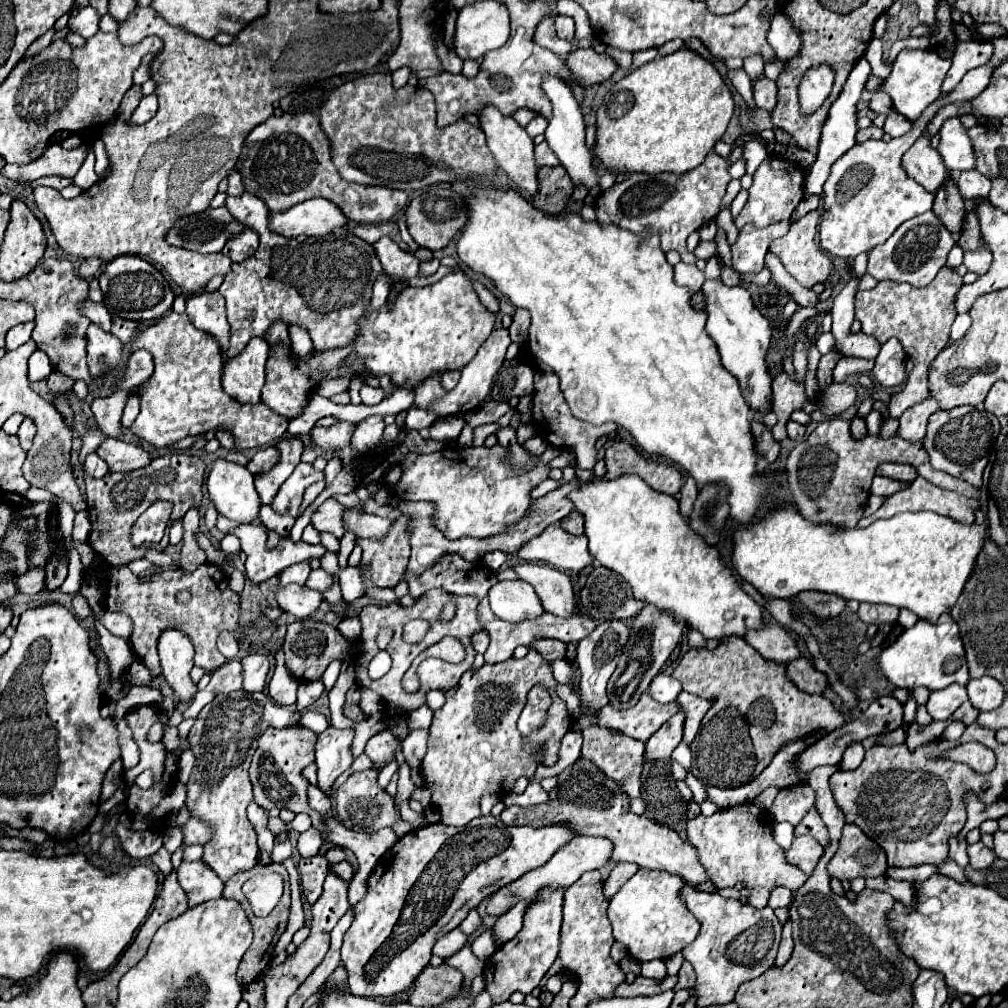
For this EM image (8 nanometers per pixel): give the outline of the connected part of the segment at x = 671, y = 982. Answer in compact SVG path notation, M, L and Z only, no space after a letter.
M637 976L633 984L619 984L615 990L615 996L655 996L665 990L673 990L677 984L677 976L665 976L663 980L649 980L643 976Z

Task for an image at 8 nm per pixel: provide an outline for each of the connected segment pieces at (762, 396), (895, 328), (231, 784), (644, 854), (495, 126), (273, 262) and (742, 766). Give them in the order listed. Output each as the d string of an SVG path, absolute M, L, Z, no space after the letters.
M721 278L705 280L701 288L705 296L705 312L707 312L707 334L717 344L723 366L737 376L743 396L751 404L753 410L767 412L769 396L771 396L771 376L767 376L765 352L771 340L773 324L759 312L751 294L743 286L725 286Z
M943 266L935 276L935 280L923 288L883 280L873 290L857 290L855 320L861 322L863 332L867 336L873 336L881 344L885 344L891 336L895 336L903 344L903 350L909 356L909 360L913 362L913 372L907 378L905 390L891 396L889 402L891 418L899 418L905 408L919 404L929 396L929 364L949 342L949 330L957 316L955 296L961 286L963 278L953 268Z
M239 690L223 702L209 702L199 712L187 736L197 764L187 784L185 806L191 816L197 816L217 828L213 840L205 846L203 862L209 864L223 882L235 872L249 870L257 864L257 834L245 814L245 808L253 802L253 790L247 774L253 756L253 742L269 724L285 728L293 716L293 710L273 702L265 692L247 694Z
M579 758L573 766L563 770L559 774L559 788L549 792L553 798L549 804L539 806L509 806L501 812L501 822L507 826L549 826L557 822L569 822L577 834L589 834L589 836L605 836L613 842L615 850L611 854L611 860L615 862L635 862L643 868L655 868L665 870L671 874L679 874L687 884L699 886L709 882L709 874L699 864L697 848L693 848L689 842L681 840L675 830L667 826L659 826L653 820L645 816L637 816L629 812L629 798L619 788L615 780L609 780L603 776L591 762Z
M493 106L485 108L483 114L479 116L479 120L481 120L481 128L487 136L487 146L497 160L497 166L517 184L519 190L527 192L529 196L535 196L535 192L539 190L539 186L537 186L537 166L535 166L535 156L533 156L535 146L533 146L533 140L527 136L525 128L521 128L511 116L503 116Z
M251 192L237 198L227 196L225 206L237 220L243 220L243 224L261 236L257 252L233 264L231 274L225 276L219 288L221 296L227 300L227 318L231 324L229 358L239 356L251 338L265 338L275 322L305 328L317 352L351 346L355 336L359 336L359 322L367 312L375 280L385 274L389 282L395 284L395 278L383 272L373 244L355 238L347 228L335 230L323 238L309 238L303 244L279 236L267 226L267 204Z
M737 636L725 640L711 652L689 650L683 658L677 660L673 678L683 684L685 692L691 692L695 696L705 696L713 702L701 722L699 734L691 742L691 754L693 754L691 772L699 780L705 780L715 786L739 786L739 784L751 782L755 776L761 774L763 768L771 764L773 756L787 742L799 740L803 736L811 736L819 730L831 732L845 724L845 716L837 712L825 696L805 694L797 690L795 684L787 680L785 666L765 660L763 656L759 656L759 652L755 652L755 648L747 646L747 642Z

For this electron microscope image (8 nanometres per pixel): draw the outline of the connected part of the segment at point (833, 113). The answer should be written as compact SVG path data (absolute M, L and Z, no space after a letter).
M865 58L857 60L857 64L853 66L853 70L851 70L851 74L849 74L849 78L847 78L847 82L845 82L839 98L831 104L827 122L825 122L825 126L823 126L817 160L815 160L815 164L811 166L809 176L805 176L805 194L821 194L825 180L827 180L827 176L829 176L829 166L831 166L833 162L837 162L849 148L855 146L855 134L857 134L857 124L855 124L855 120L857 120L856 104L862 98L863 88L865 88L865 82L867 82L869 74L871 74L869 62L867 62Z

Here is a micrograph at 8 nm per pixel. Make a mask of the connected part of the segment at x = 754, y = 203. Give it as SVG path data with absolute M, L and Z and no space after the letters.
M766 158L765 162L755 170L753 174L753 184L749 188L749 198L747 204L743 206L741 214L735 218L735 226L741 228L743 224L753 224L753 226L769 226L779 220L789 220L795 206L801 202L803 194L803 172L799 170L799 176L791 176L789 172L795 170L796 164L777 160L777 158Z

